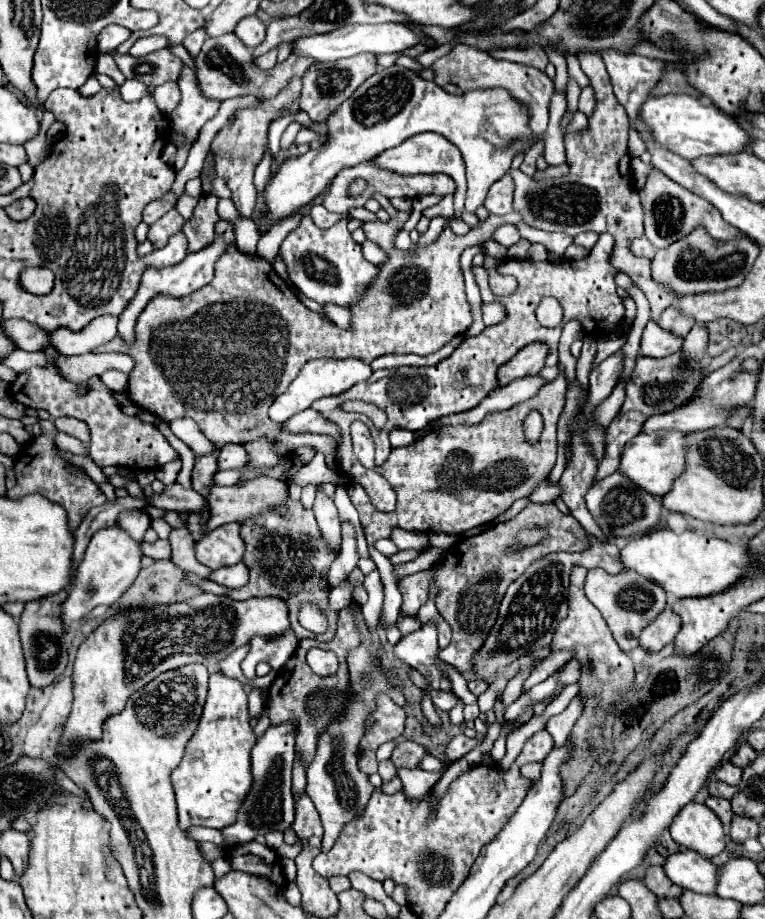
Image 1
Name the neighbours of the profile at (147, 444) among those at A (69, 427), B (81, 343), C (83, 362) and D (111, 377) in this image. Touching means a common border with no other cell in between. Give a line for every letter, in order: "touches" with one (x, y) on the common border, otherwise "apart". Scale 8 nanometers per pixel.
A: touches (80, 420)
B: touches (57, 349)
C: touches (72, 379)
D: touches (105, 383)

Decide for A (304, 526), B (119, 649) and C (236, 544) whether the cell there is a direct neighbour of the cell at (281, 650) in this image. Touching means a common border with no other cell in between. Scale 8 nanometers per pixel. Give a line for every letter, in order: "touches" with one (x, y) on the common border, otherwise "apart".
A: touches (294, 632)
B: touches (268, 635)
C: apart

